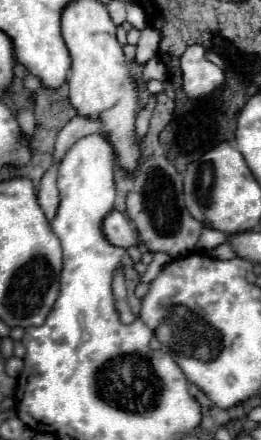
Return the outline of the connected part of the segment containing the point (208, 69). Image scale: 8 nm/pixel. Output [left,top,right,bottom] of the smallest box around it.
[180,44,224,98]

